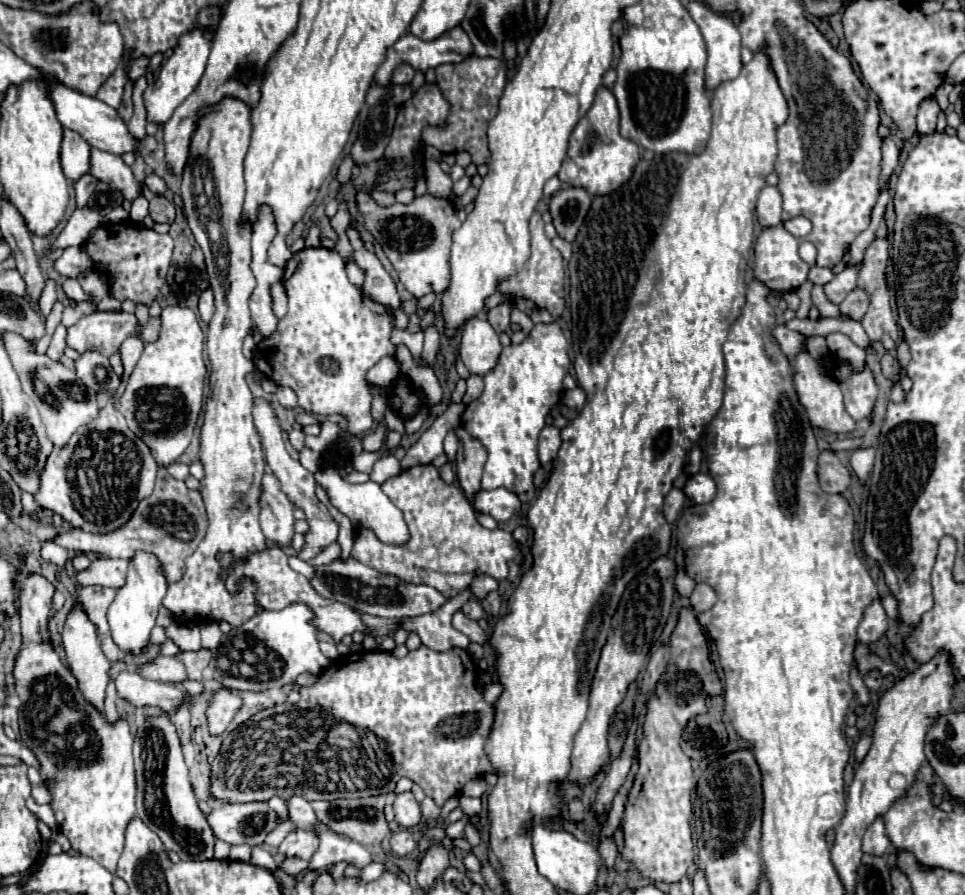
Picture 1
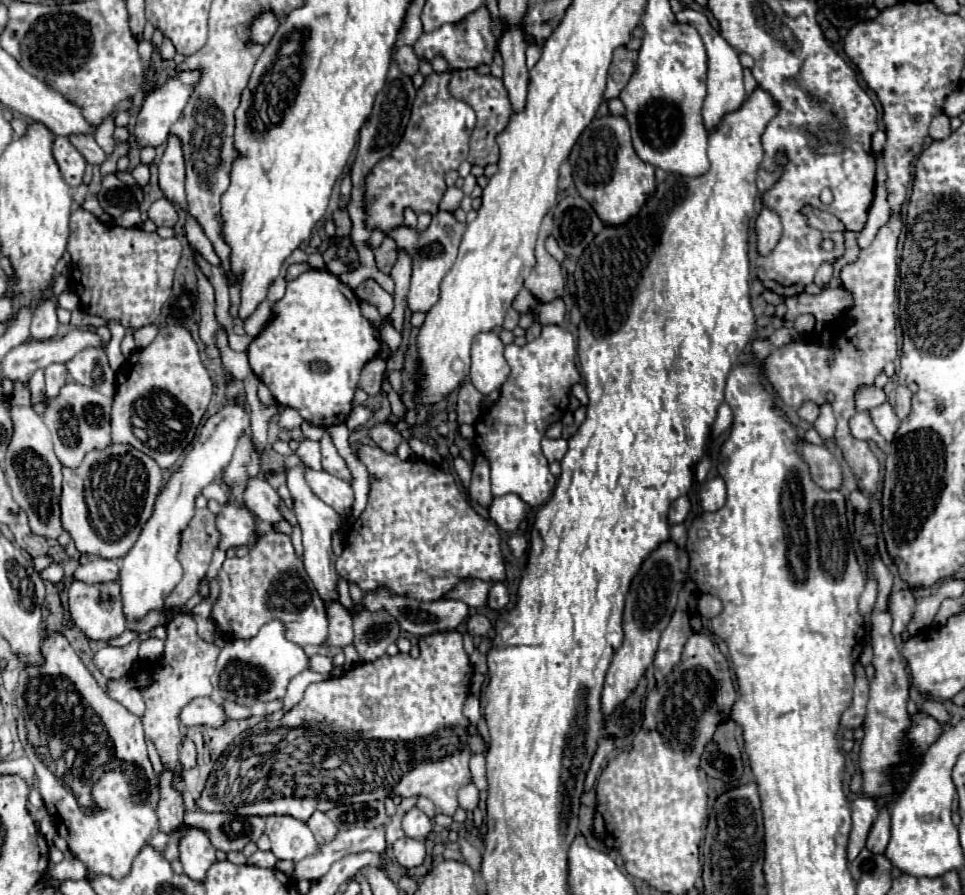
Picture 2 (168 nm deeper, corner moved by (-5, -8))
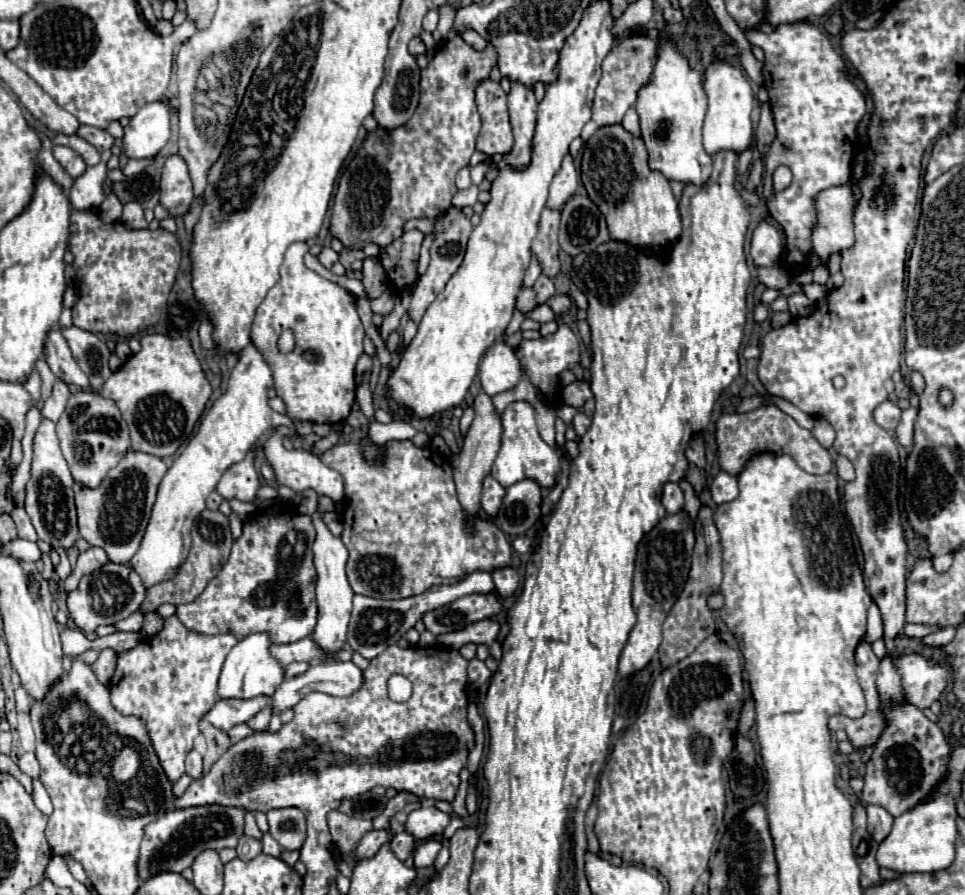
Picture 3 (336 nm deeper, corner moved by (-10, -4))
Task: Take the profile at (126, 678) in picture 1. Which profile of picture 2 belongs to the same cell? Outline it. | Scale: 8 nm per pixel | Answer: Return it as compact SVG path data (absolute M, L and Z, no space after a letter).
M195 698L181 710L183 726L221 726L225 720L227 718L223 714L223 708L211 698Z

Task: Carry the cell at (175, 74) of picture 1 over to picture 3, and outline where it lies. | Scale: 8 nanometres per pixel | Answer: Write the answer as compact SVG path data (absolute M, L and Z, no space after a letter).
M152 102L138 110L132 118L130 124L124 126L124 136L122 136L122 150L128 158L154 158L168 142L170 138L170 106L166 102Z

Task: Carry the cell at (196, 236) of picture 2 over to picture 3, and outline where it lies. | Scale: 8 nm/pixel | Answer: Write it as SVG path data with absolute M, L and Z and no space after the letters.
M178 154L170 156L162 170L162 182L160 182L160 204L172 214L172 210L182 210L182 214L190 208L194 194L192 194L192 182L188 174L186 162Z

